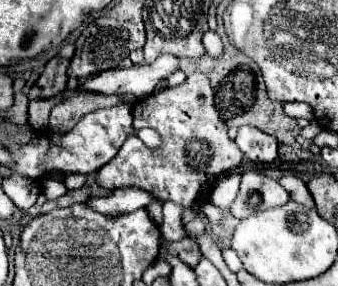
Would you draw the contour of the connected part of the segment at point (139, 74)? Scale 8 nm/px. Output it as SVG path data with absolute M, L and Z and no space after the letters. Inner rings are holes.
M159 55L151 65L133 65L131 69L109 69L89 77L79 89L105 93L105 95L123 95L131 93L137 99L151 95L157 83L165 81L171 73L179 69L179 57Z

